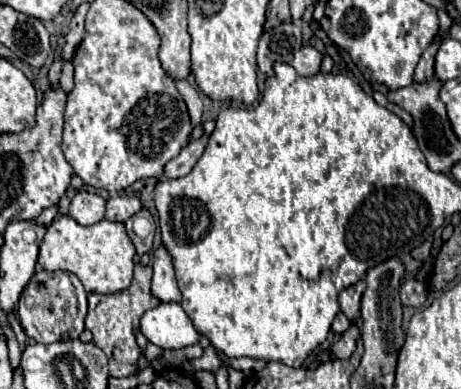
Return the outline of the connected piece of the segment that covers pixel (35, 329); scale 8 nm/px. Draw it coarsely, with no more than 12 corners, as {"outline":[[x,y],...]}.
{"outline":[[38,270],[18,300],[28,338],[78,338],[86,296],[68,272]]}

